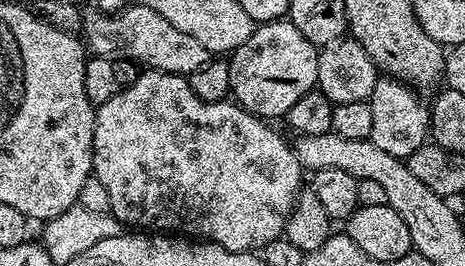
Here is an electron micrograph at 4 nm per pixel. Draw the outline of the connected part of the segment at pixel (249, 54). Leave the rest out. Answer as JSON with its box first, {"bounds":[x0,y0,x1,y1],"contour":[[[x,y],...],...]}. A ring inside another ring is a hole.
{"bounds":[228,18,318,118],"contour":[[[288,18],[258,23],[251,38],[228,57],[232,99],[254,116],[284,118],[303,94],[317,88],[318,51],[318,45],[308,40]]]}

